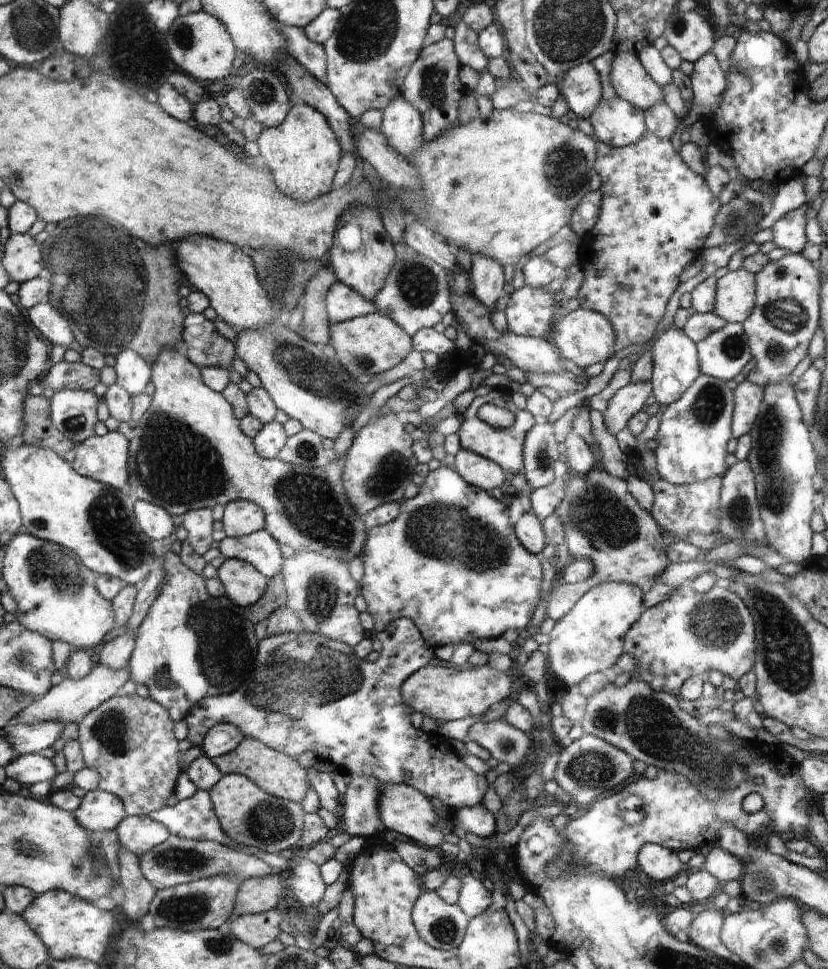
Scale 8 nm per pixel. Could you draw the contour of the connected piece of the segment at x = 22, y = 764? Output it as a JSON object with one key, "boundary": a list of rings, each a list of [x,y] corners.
{"boundary":[[[42,754],[20,755],[6,767],[6,771],[9,778],[28,787],[58,776],[52,759],[44,758]]]}

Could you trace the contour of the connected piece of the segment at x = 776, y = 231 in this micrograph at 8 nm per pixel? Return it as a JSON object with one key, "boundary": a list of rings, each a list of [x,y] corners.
{"boundary":[[[802,205],[799,209],[787,212],[773,224],[773,242],[778,248],[792,254],[802,252],[807,242],[805,233],[807,208],[808,206]]]}

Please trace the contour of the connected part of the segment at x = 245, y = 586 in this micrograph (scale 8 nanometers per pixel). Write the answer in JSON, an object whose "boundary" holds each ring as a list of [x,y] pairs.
{"boundary":[[[238,558],[226,559],[217,568],[217,577],[224,585],[225,596],[242,608],[258,602],[270,582],[255,565]]]}

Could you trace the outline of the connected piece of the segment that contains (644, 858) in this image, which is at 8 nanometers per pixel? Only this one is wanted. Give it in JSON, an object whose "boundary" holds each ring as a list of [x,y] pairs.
{"boundary":[[[656,843],[644,844],[639,852],[638,863],[650,878],[660,883],[674,880],[687,868],[676,851]]]}

